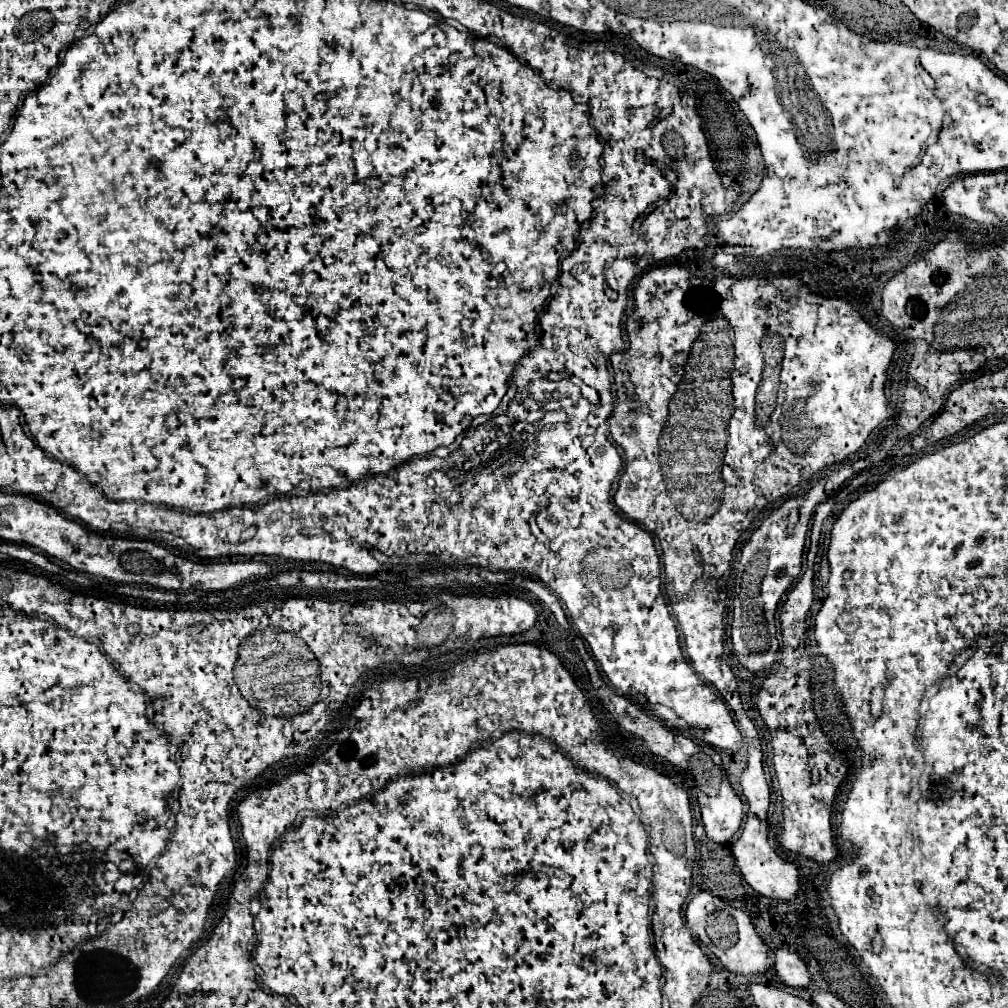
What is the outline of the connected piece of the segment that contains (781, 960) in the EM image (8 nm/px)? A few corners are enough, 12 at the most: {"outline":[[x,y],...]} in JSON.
{"outline":[[776,951],[772,969],[790,987],[808,987],[810,973],[796,953]]}

